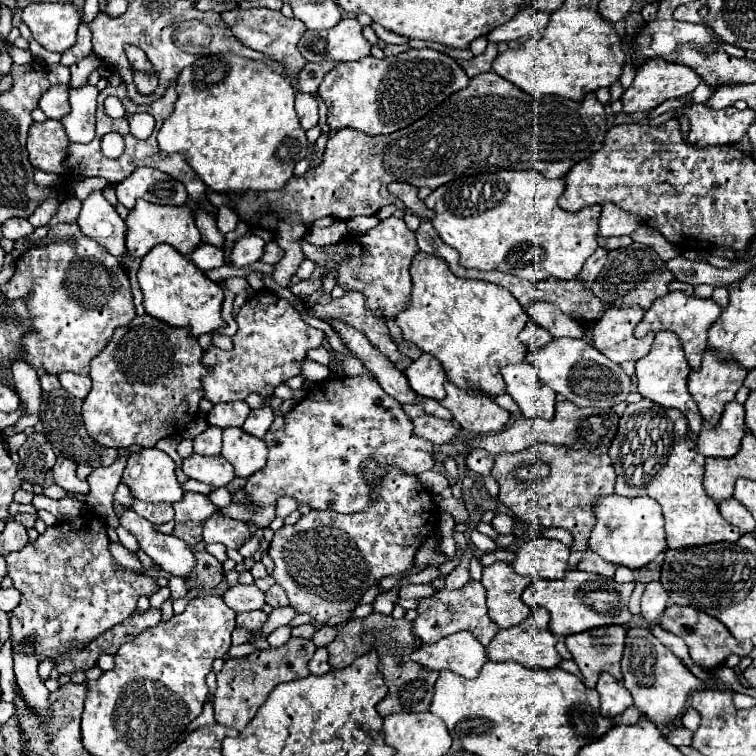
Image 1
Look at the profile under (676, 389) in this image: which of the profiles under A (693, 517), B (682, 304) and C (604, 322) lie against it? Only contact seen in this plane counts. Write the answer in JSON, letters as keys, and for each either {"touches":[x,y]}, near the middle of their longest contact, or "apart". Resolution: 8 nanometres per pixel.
{"A":{"touches":[668,408]},"B":{"touches":[680,343]},"C":{"touches":[650,349]}}

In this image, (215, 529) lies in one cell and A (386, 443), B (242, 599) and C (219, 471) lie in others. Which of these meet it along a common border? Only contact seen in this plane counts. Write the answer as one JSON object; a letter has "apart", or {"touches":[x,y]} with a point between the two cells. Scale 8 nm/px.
{"A":{"touches":[232,518]},"B":"apart","C":"apart"}

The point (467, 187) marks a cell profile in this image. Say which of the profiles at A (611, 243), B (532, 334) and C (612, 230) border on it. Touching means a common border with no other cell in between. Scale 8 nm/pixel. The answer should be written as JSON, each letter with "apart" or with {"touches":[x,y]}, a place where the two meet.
{"A":{"touches":[596,240]},"B":"apart","C":{"touches":[599,219]}}

